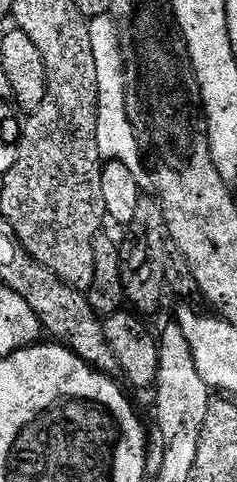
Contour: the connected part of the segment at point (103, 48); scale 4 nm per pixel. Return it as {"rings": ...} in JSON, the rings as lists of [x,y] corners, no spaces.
{"rings":[[[92,17],[88,21],[92,59],[96,61],[96,87],[98,88],[98,114],[96,115],[96,143],[98,151],[106,161],[118,161],[136,179],[139,190],[151,188],[152,177],[142,166],[143,150],[138,144],[138,135],[126,114],[126,70],[122,59],[122,50],[118,48],[118,29],[113,17]]]}

